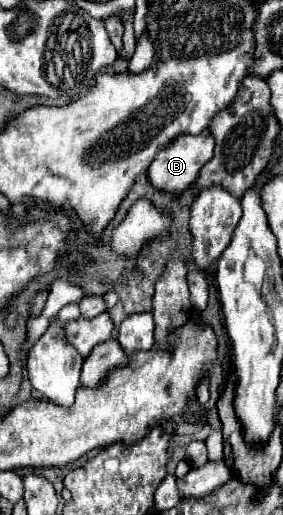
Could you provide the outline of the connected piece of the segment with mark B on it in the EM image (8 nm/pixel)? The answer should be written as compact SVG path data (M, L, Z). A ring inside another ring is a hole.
M200 133L200 135L180 135L178 139L174 139L170 145L166 145L150 163L150 167L146 169L148 181L154 189L162 189L164 193L182 193L186 191L194 179L198 177L202 165L206 165L206 161L210 161L210 157L214 155L214 139L208 137L208 133Z

